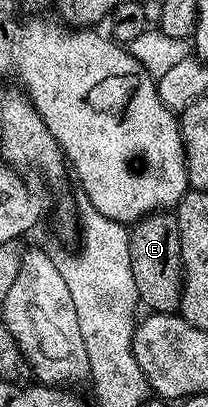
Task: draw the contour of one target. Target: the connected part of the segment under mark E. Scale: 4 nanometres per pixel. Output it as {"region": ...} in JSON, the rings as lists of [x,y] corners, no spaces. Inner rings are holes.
{"region":[[[157,212],[143,215],[131,227],[128,243],[130,244],[130,268],[134,272],[134,284],[138,288],[138,296],[149,311],[158,314],[170,314],[180,309],[180,292],[184,284],[184,265],[180,255],[180,233],[175,213]]]}

